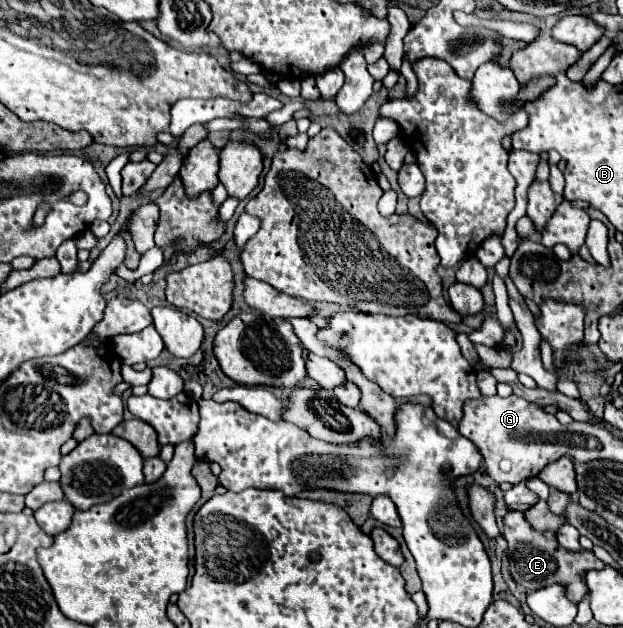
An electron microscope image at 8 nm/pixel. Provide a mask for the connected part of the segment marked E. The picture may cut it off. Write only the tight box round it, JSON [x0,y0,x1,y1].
[503,512,605,604]

